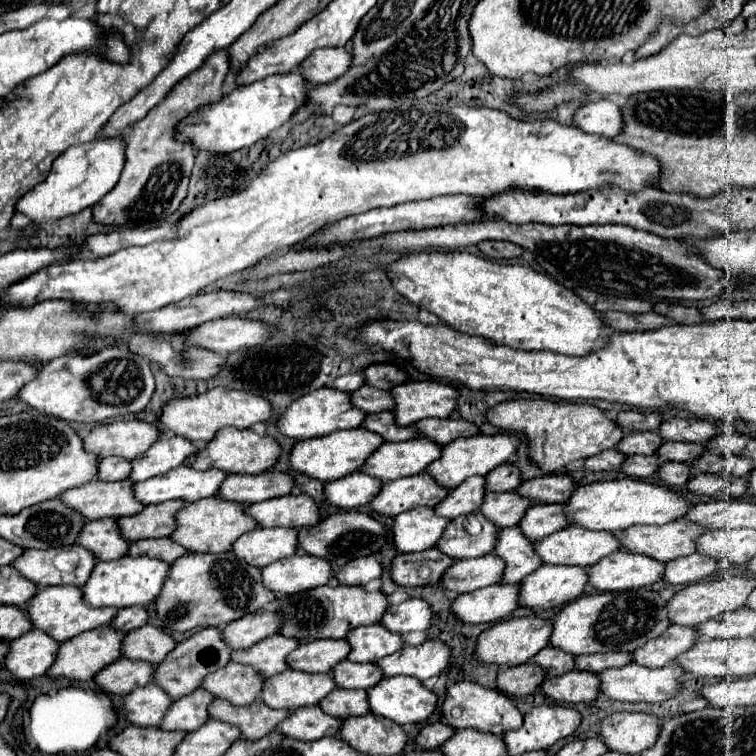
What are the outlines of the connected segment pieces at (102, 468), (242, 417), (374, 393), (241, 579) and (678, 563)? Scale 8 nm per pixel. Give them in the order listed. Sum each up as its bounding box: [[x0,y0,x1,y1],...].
[[97,456,131,482],[157,388,271,444],[349,386,393,414],[155,552,275,632],[663,552,717,586]]

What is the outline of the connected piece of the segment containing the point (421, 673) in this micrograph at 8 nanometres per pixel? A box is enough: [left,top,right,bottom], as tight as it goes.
[375,640,449,680]

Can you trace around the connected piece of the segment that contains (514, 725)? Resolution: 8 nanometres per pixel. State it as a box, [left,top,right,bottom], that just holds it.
[441,682,523,734]

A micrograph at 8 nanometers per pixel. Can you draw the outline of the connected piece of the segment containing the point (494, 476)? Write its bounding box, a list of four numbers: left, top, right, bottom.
[485,464,521,492]

